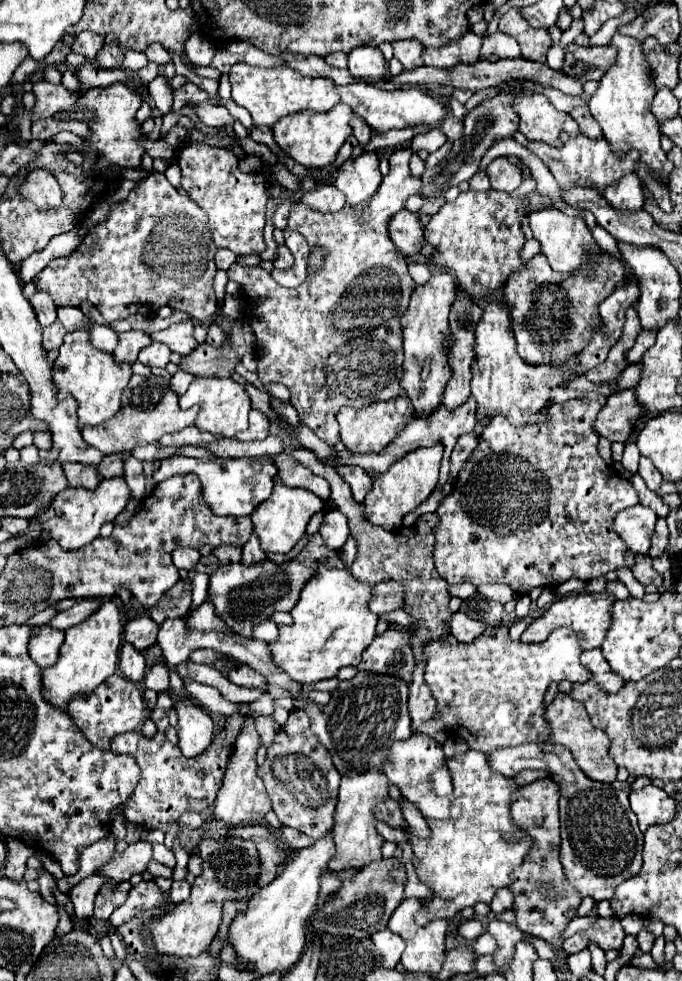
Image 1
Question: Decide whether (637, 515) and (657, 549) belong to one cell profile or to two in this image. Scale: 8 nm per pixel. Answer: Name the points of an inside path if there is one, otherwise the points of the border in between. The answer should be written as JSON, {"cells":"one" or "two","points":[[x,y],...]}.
{"cells":"two","points":[[648,555],[651,546],[651,539],[654,535],[654,530],[659,517]]}

